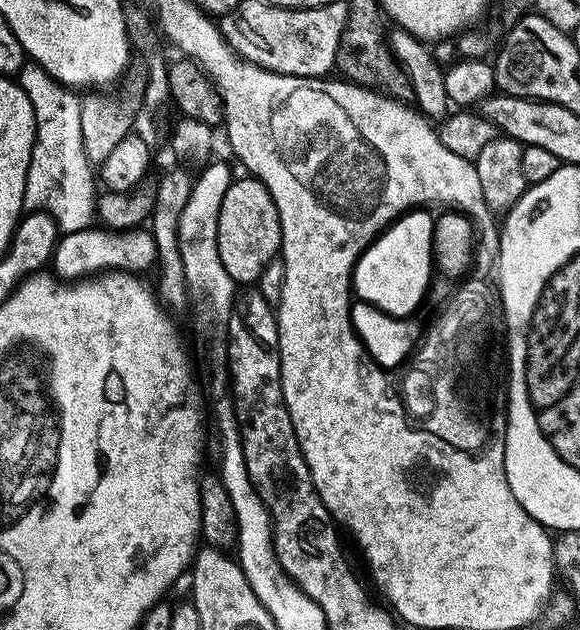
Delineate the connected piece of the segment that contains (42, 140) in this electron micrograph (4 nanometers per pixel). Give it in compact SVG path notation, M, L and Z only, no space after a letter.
M35 62L25 63L20 69L18 83L34 107L35 120L34 149L27 167L24 191L25 209L28 212L45 212L64 234L93 227L97 215L98 180L82 144L79 95L58 83Z

